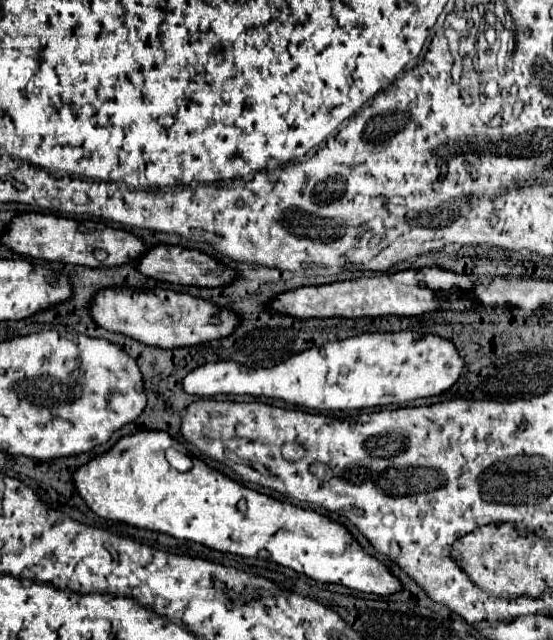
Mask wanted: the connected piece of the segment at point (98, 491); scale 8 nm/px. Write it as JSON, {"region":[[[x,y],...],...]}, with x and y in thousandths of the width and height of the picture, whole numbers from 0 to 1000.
{"region":[[[253,673],[221,683],[195,708],[145,730],[134,739],[134,758],[184,811],[293,830],[401,864],[477,870],[571,908],[611,911],[658,927],[709,930],[727,920],[723,905],[691,877],[665,867],[618,817],[448,764],[362,717],[351,717],[347,736],[325,739],[297,714],[300,702],[315,695],[318,686],[300,673]]]}

